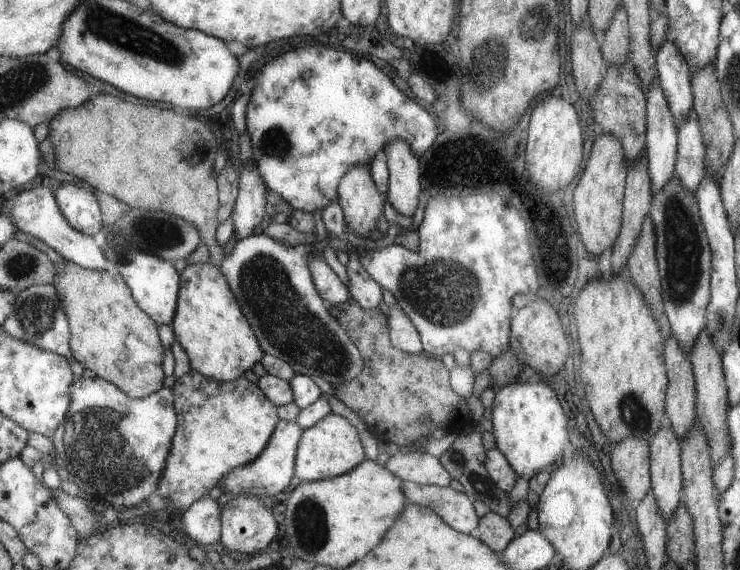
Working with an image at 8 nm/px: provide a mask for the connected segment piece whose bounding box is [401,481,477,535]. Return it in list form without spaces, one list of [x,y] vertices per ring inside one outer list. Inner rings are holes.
[[[401,481],[407,503],[432,509],[444,520],[449,528],[469,534],[477,526],[477,514],[473,512],[473,502],[465,493],[437,485],[420,485],[411,481]]]

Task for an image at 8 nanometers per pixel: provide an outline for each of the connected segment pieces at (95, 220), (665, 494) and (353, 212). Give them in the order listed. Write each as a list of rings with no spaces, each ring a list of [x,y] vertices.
[[[63,183],[56,192],[56,199],[72,228],[93,236],[102,227],[101,212],[93,193],[79,185]]]
[[[665,422],[653,435],[648,449],[651,459],[651,492],[656,505],[668,519],[678,507],[683,470],[679,468],[679,444],[669,424]]]
[[[355,164],[340,180],[336,202],[342,208],[344,224],[357,237],[369,237],[382,214],[381,206],[386,198],[375,190],[375,185],[370,164]]]

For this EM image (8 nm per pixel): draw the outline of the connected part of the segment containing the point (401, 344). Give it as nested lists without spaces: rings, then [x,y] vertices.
[[[395,304],[389,307],[388,336],[391,343],[403,352],[419,354],[423,352],[418,332],[407,315]]]

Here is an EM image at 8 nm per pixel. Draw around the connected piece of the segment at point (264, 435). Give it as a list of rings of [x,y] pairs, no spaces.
[[[190,368],[176,378],[171,389],[175,393],[178,424],[155,492],[183,512],[191,503],[205,496],[233,467],[255,459],[265,448],[279,420],[276,405],[243,375],[217,383]]]

